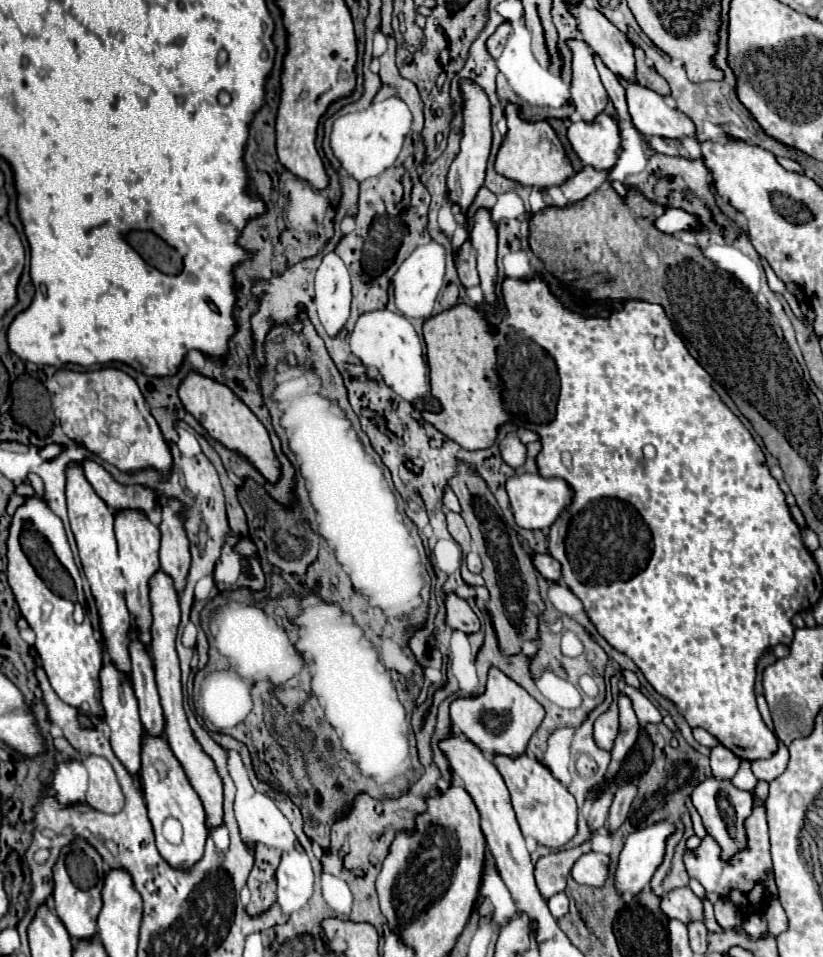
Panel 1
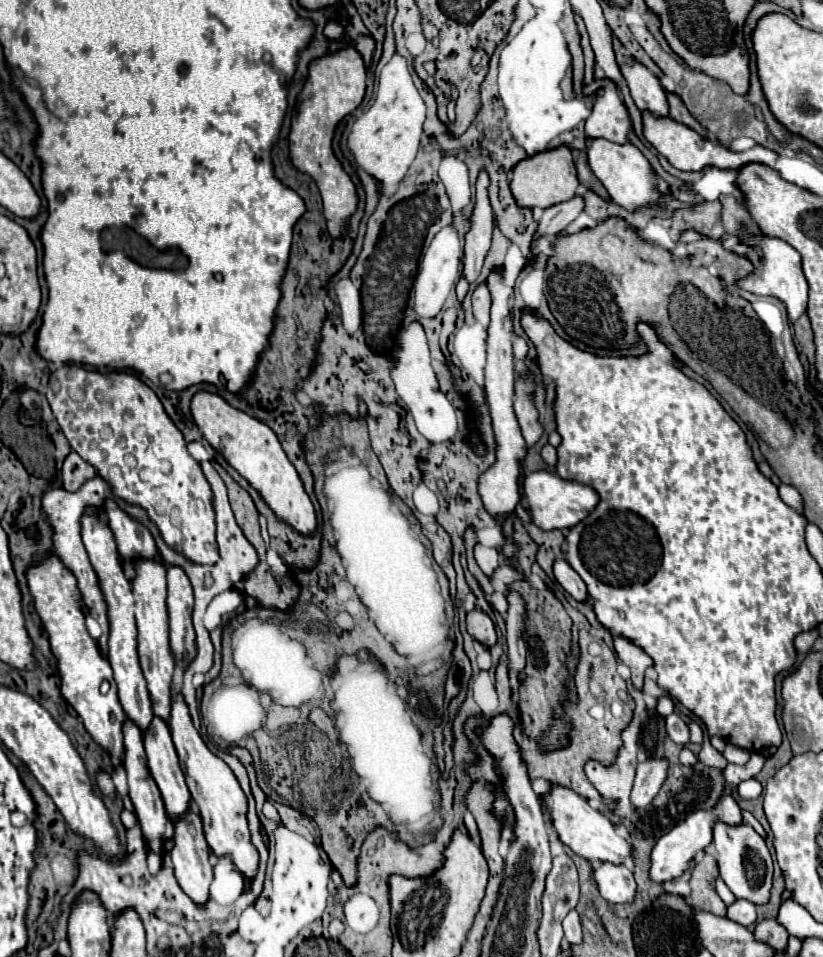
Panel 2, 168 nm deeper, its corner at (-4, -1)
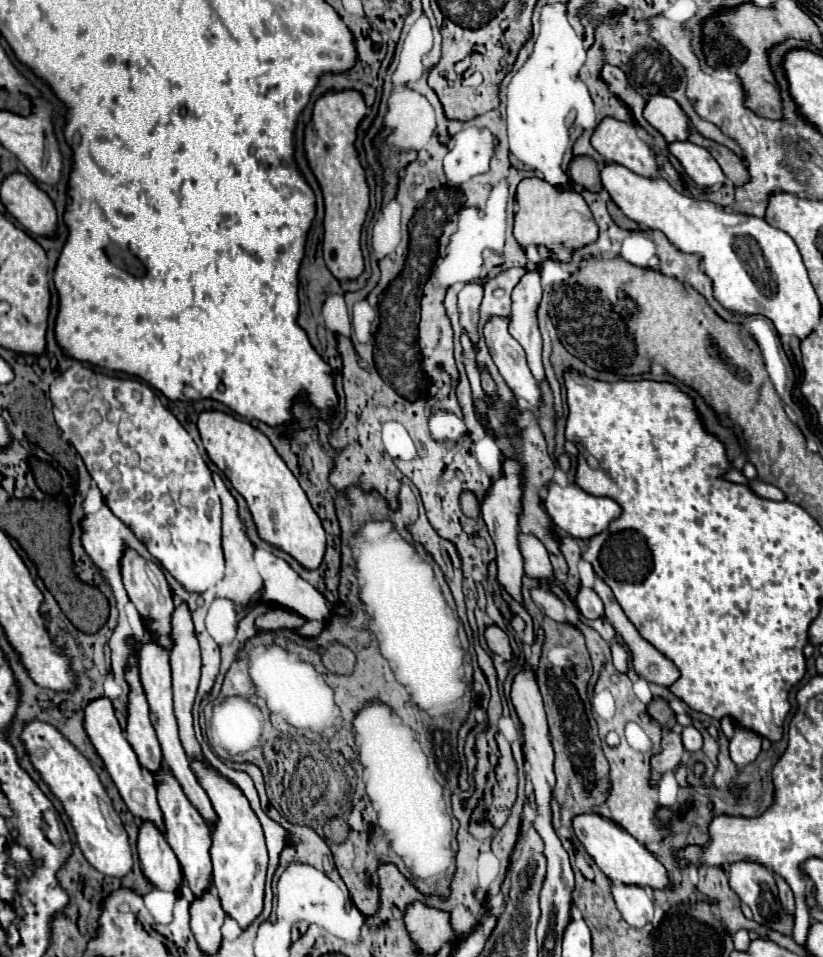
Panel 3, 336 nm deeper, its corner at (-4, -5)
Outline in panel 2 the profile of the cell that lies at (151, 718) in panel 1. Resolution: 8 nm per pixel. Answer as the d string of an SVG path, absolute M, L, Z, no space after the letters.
M154 716L148 732L144 732L144 748L150 774L162 792L166 812L170 820L176 820L188 810L190 792L178 764L178 756L170 738L170 728L160 716Z

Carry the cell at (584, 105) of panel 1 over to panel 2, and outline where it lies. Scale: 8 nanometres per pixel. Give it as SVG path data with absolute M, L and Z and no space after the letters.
M602 82L602 94L594 94L594 106L586 120L586 134L588 138L606 138L610 142L624 144L628 142L628 130L624 118L628 116L626 106L616 90L616 86L610 82Z

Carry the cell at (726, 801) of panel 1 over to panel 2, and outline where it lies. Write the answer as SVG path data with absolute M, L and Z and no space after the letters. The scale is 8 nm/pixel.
M716 822L714 830L712 830L714 838L712 844L718 852L718 870L722 880L726 882L726 886L732 890L732 894L736 898L746 898L754 904L764 904L770 898L770 888L772 888L772 856L770 850L764 842L764 838L750 826L750 824L736 824L736 828L732 828L732 824L724 824L724 822Z

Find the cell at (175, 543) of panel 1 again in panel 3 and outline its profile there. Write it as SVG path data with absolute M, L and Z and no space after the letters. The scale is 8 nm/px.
M176 602L176 610L172 614L172 638L174 638L174 648L170 652L170 666L172 666L172 682L174 682L174 714L178 720L178 732L180 732L180 742L186 752L186 756L198 762L204 762L200 744L194 736L192 728L192 704L196 698L196 688L200 680L200 646L194 636L194 624L190 618L190 610L184 602Z

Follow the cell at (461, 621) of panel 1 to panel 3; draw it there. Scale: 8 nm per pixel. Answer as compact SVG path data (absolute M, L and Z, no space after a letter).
M488 626L484 636L486 636L486 642L488 642L488 646L494 654L502 656L504 660L512 658L512 646L510 646L510 640L508 640L506 632L502 632L498 626Z

